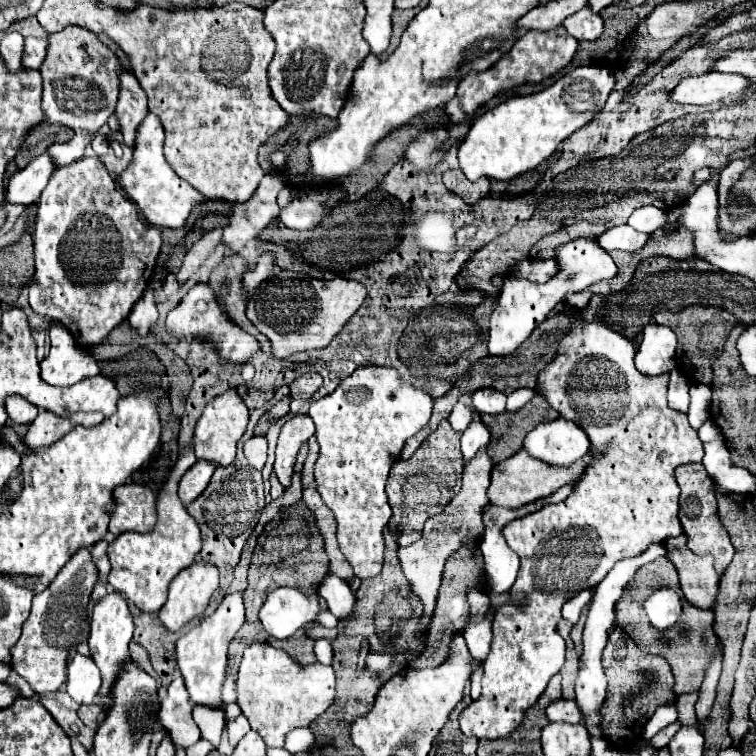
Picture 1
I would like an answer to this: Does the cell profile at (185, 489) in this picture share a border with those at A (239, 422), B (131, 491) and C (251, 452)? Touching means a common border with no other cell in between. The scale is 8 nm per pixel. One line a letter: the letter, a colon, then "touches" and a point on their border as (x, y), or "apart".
A: touches (208, 460)
B: apart
C: apart

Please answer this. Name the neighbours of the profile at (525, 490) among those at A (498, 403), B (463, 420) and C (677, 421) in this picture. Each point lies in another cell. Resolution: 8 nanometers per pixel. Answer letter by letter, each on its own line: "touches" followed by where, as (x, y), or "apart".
A: apart
B: apart
C: touches (584, 469)

